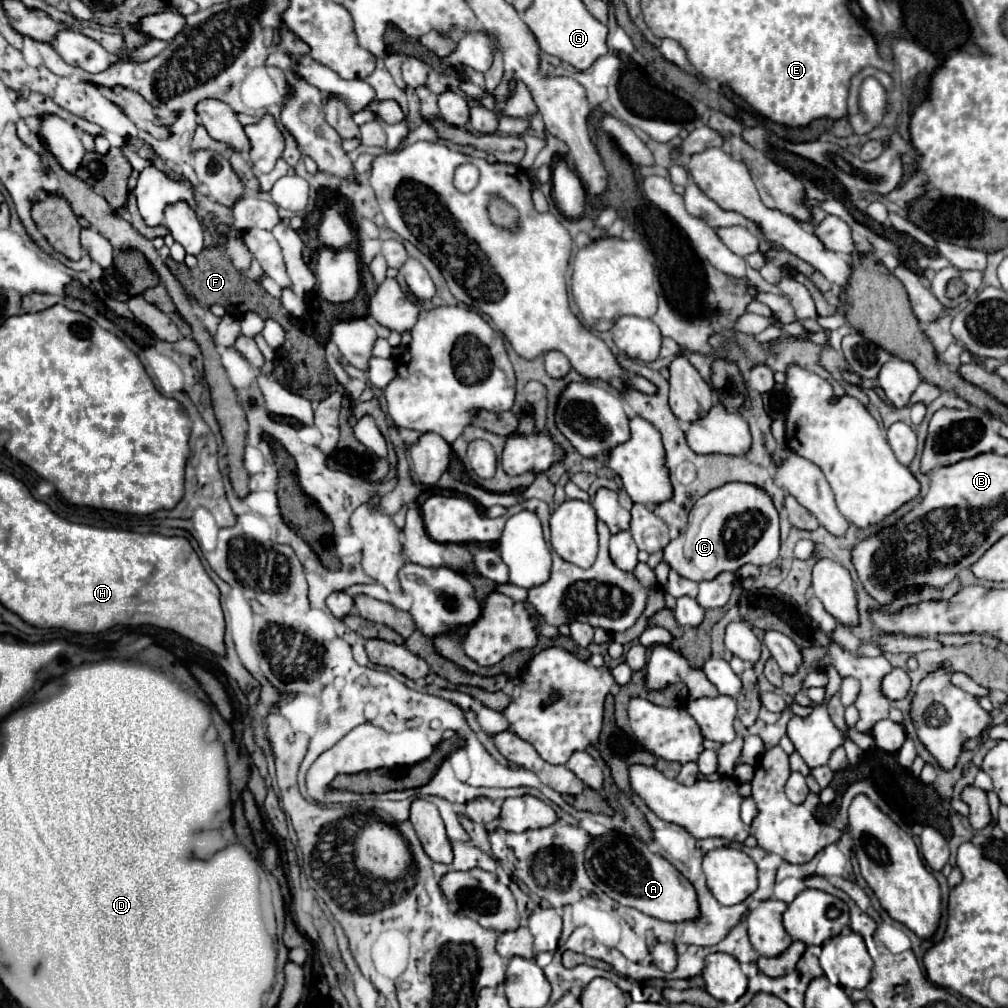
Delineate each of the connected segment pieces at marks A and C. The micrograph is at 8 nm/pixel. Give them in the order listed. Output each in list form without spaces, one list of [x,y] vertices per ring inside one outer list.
[[[626,832],[596,836],[584,850],[584,868],[590,880],[622,906],[636,908],[648,916],[666,922],[692,920],[698,914],[694,886],[660,854],[652,854],[648,846]]]
[[[730,482],[696,500],[686,530],[664,548],[664,560],[680,576],[704,582],[722,572],[736,574],[744,564],[772,564],[778,558],[778,548],[778,512],[770,496],[756,486]]]

